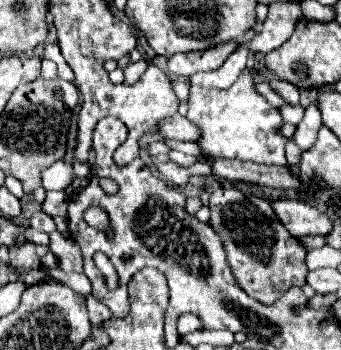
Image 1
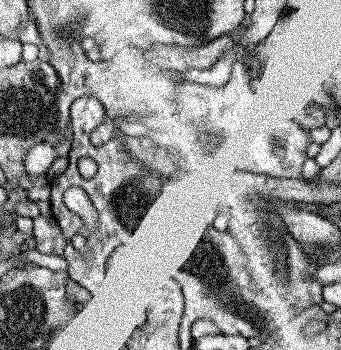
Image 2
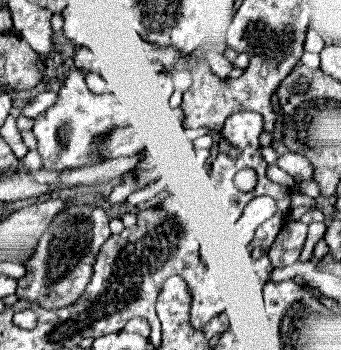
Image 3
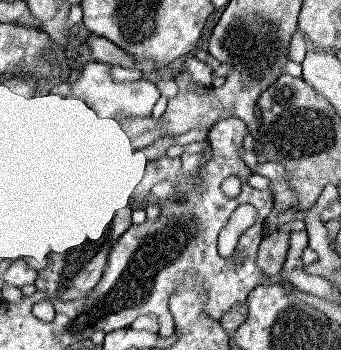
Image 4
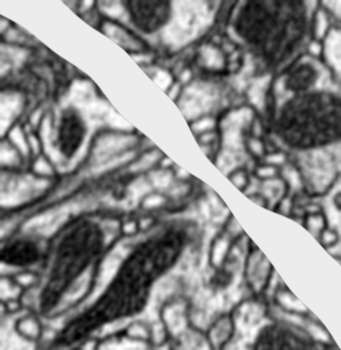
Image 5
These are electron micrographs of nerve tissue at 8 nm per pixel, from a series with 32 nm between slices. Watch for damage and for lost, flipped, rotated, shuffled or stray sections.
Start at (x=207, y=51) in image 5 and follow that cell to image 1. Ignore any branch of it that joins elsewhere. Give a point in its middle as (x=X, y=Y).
(x=132, y=74)

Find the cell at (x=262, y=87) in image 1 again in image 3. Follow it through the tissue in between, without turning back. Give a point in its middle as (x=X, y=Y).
(x=42, y=102)

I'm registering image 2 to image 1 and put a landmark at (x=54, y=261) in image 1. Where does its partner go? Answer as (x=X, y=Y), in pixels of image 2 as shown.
(x=36, y=245)

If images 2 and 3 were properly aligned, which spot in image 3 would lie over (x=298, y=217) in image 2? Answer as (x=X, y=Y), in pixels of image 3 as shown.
(x=36, y=213)

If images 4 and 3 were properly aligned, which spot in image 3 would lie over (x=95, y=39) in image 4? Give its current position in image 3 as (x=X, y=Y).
(x=75, y=48)

